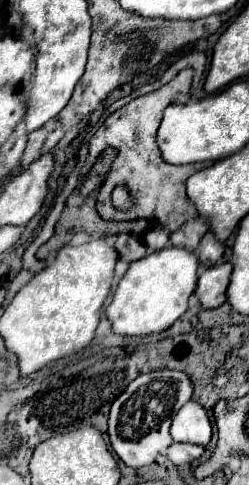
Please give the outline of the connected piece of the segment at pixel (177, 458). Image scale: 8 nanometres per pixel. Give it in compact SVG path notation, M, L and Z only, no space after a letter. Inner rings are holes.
M173 442L169 446L167 456L169 456L169 460L173 464L181 466L181 464L189 464L189 462L197 460L203 452L205 452L205 448L199 446L199 444L179 444L179 442Z

